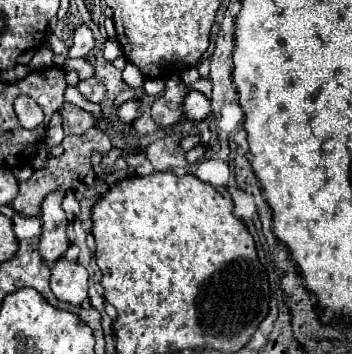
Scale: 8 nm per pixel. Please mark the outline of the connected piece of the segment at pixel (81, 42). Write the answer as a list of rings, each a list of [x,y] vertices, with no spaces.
[[[80,24],[74,30],[74,44],[68,48],[68,52],[64,56],[56,56],[56,64],[62,66],[62,62],[66,58],[84,58],[88,56],[88,52],[94,48],[94,36],[92,30],[88,28],[88,24]]]

